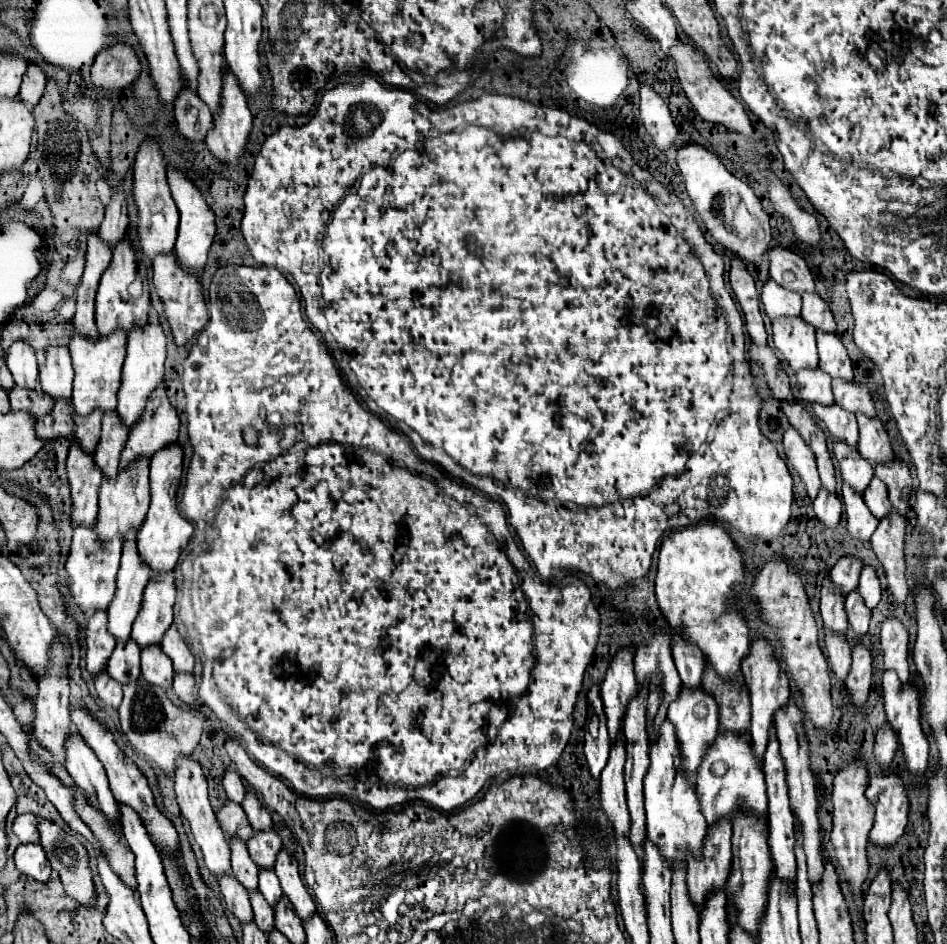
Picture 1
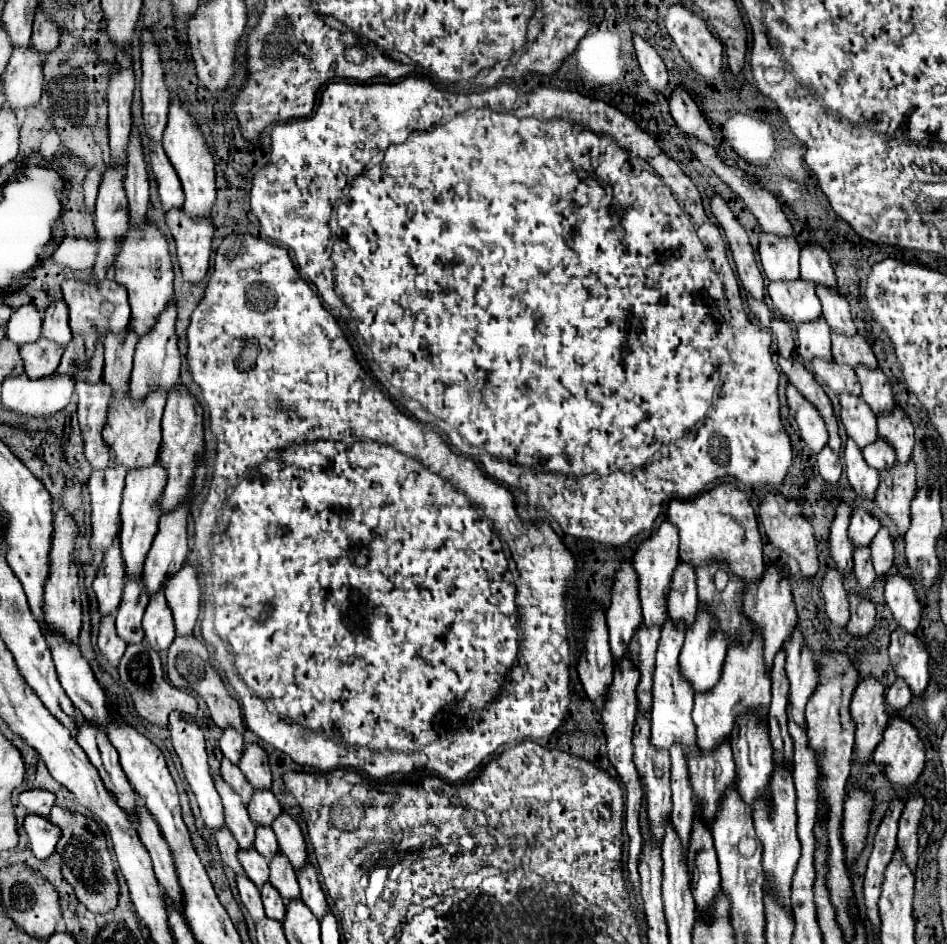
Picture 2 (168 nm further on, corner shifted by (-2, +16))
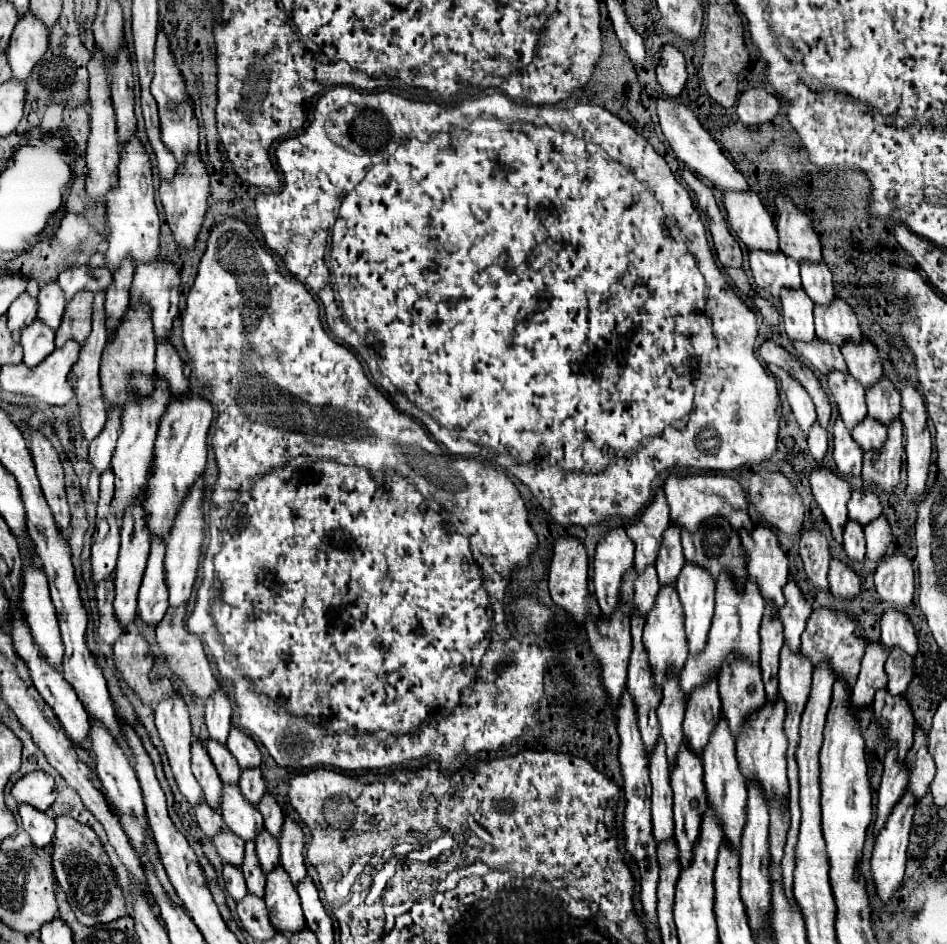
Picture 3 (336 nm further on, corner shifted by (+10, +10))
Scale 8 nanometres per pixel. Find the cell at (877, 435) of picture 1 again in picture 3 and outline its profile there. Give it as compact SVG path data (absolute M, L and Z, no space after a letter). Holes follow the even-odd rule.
M864 338L860 344L844 344L842 356L848 364L848 370L856 382L860 382L866 390L874 386L882 378L882 364L876 348Z

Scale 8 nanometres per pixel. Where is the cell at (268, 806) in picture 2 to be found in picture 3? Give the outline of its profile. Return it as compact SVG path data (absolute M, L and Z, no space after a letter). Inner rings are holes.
M260 768L244 770L244 772L240 774L238 786L240 786L240 790L242 790L242 796L244 796L252 806L258 806L258 804L260 804L260 798L262 798L264 792L266 792Z

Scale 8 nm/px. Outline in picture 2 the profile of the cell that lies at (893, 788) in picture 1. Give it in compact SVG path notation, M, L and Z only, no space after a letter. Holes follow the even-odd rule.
M892 716L890 724L884 728L882 742L874 750L874 762L882 768L884 776L892 784L900 784L904 788L912 788L914 782L918 780L918 776L924 770L924 742L920 740L918 730L906 718Z

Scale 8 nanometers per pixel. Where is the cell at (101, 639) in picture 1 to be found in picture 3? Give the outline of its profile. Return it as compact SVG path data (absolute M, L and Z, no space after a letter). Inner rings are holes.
M106 470L100 476L96 532L92 536L92 582L96 586L112 578L120 550L120 526L110 508L112 498L114 498L114 474L112 470Z

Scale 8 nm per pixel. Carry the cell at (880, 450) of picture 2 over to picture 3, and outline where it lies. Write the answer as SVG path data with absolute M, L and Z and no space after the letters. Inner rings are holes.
M870 416L864 418L864 422L856 426L856 430L852 430L852 438L862 448L862 452L880 450L886 442L886 434L886 428L882 428L880 422L876 424L876 420L872 420Z

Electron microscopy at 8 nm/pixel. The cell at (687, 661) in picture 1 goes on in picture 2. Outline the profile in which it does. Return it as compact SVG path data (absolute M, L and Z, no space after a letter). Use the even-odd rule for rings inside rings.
M680 560L672 574L672 588L668 594L668 616L672 620L684 620L686 626L690 626L696 616L696 606L698 592L694 566Z

